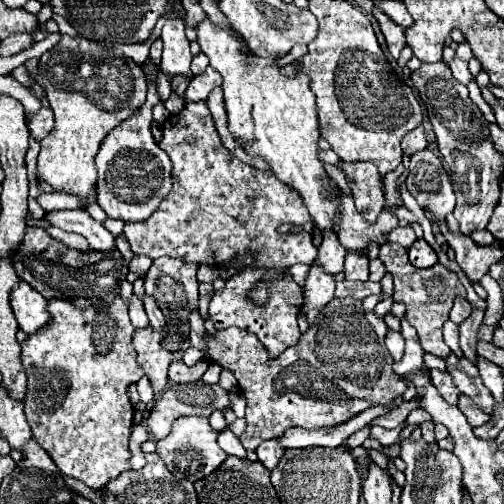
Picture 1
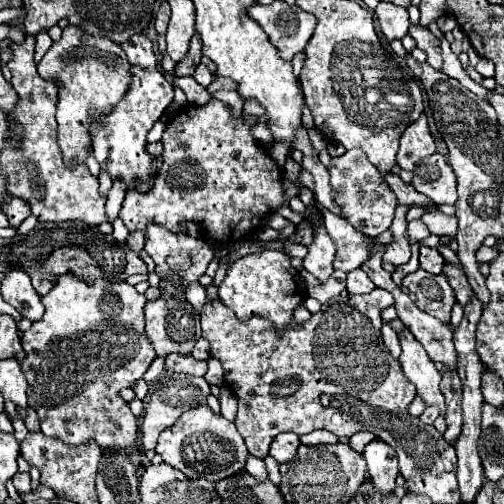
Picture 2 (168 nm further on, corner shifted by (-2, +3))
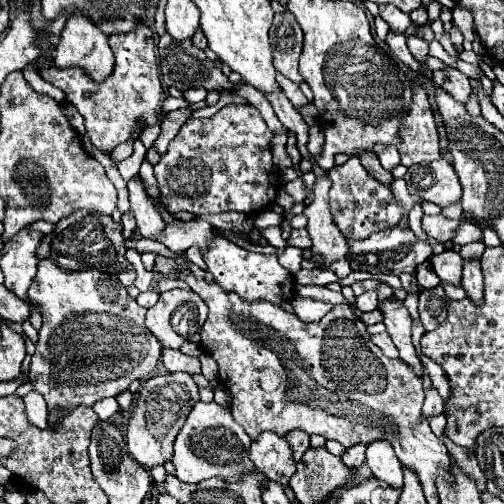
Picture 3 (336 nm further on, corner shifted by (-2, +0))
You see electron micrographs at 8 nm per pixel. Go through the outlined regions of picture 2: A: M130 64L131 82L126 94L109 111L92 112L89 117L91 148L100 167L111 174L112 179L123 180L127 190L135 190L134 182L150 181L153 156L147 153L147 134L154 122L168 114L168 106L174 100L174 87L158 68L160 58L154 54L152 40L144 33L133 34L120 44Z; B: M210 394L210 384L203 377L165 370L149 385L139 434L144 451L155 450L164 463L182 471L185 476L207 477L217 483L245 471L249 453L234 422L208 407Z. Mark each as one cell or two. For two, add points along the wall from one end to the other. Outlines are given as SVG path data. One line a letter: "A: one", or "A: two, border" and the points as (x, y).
A: one
B: two, border (206, 404), (201, 403), (187, 409), (171, 425), (166, 427), (158, 435), (155, 449)

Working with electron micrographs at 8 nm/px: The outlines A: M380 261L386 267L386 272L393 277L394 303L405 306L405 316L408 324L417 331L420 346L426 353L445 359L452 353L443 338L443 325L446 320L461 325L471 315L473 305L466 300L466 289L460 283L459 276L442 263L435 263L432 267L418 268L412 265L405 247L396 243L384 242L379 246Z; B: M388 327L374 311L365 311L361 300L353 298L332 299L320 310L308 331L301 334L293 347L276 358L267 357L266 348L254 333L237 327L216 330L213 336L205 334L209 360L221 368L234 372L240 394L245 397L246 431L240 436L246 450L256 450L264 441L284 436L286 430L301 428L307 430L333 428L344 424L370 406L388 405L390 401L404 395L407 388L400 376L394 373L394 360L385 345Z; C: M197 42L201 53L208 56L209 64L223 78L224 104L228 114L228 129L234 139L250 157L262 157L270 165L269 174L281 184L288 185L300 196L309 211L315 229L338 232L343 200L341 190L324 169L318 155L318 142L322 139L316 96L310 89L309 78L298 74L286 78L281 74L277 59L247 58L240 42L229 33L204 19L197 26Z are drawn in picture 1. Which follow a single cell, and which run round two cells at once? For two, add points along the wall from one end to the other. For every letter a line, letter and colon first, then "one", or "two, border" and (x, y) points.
A: two, border (464, 296), (460, 295), (452, 302), (448, 313), (449, 319)
B: one
C: one

